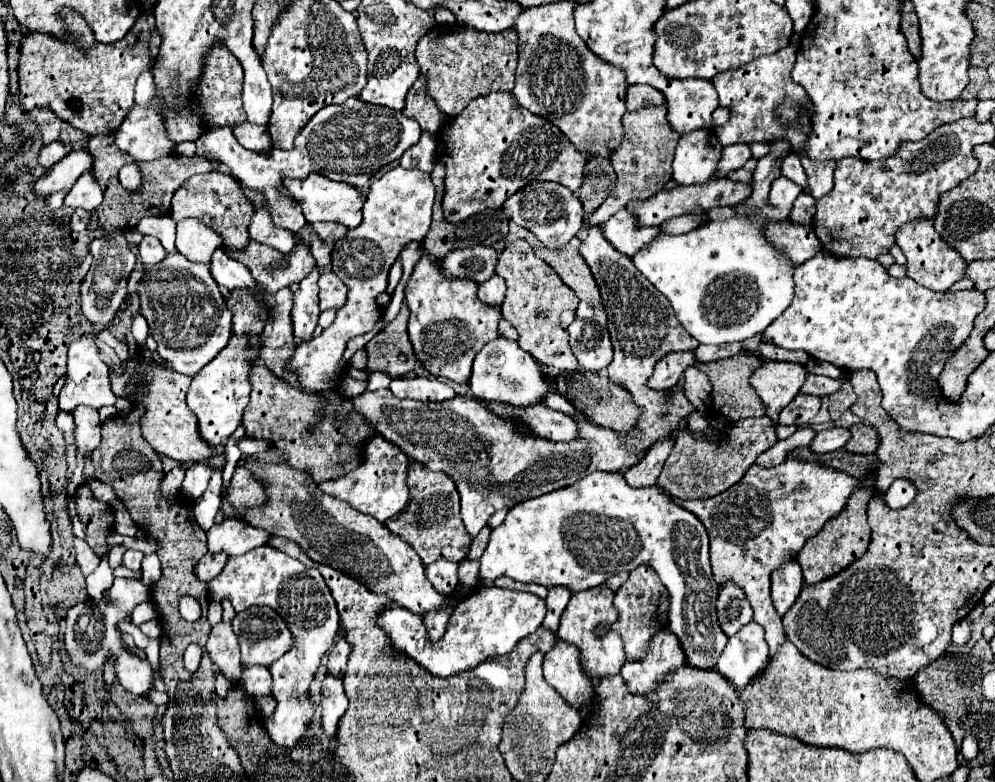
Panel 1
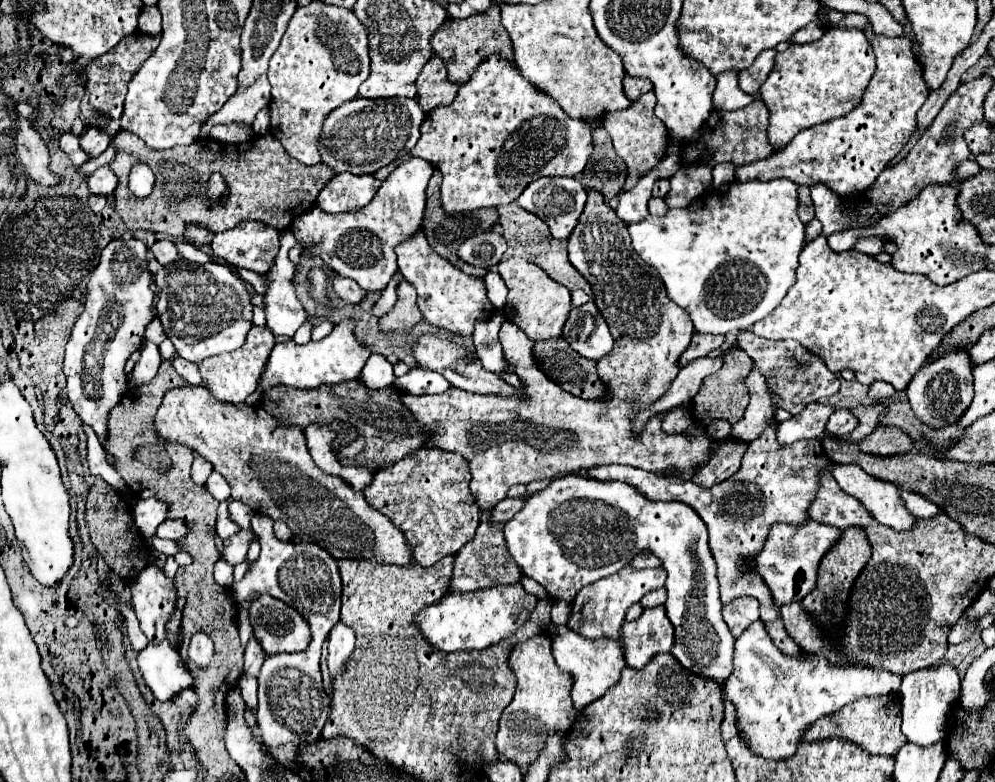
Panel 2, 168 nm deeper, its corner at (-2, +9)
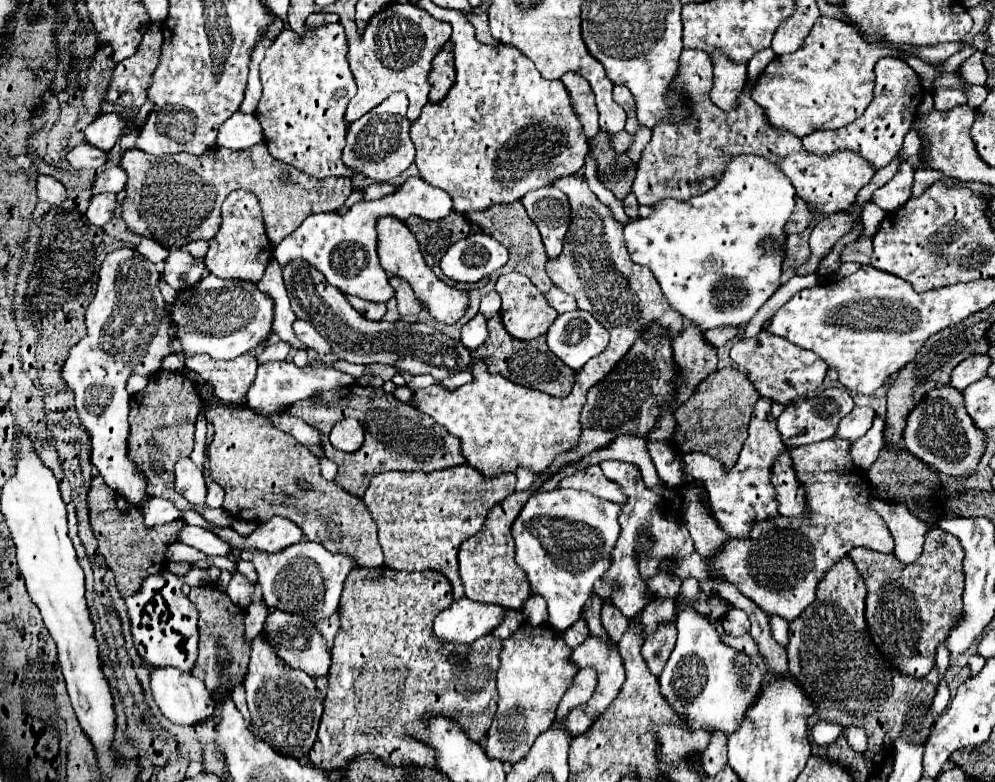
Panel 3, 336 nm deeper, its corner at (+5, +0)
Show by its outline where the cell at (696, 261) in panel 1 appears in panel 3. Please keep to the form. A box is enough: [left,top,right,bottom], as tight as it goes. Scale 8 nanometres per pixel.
[625,156,795,332]

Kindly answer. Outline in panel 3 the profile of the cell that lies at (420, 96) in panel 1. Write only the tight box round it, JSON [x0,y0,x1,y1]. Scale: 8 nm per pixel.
[429,48,455,102]

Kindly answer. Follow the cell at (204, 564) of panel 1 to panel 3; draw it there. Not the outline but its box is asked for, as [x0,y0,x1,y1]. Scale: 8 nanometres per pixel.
[212,516,303,554]

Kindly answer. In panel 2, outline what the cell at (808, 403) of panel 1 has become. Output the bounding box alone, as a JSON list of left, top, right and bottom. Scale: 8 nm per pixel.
[738,331,840,415]

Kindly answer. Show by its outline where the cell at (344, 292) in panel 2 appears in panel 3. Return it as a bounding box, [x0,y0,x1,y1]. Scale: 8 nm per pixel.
[345,296,385,320]

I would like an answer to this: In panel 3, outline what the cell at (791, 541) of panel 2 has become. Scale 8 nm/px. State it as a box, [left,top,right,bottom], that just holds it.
[675,438,895,620]

